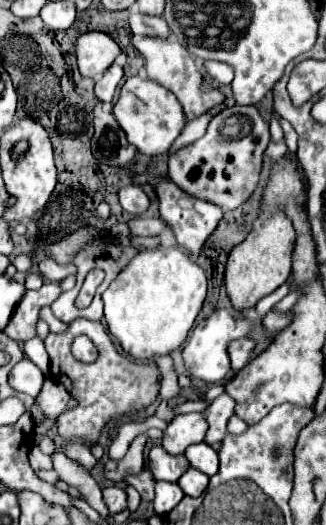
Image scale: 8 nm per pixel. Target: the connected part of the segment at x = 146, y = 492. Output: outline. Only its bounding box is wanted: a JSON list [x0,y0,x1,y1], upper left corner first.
[124,467,154,501]

